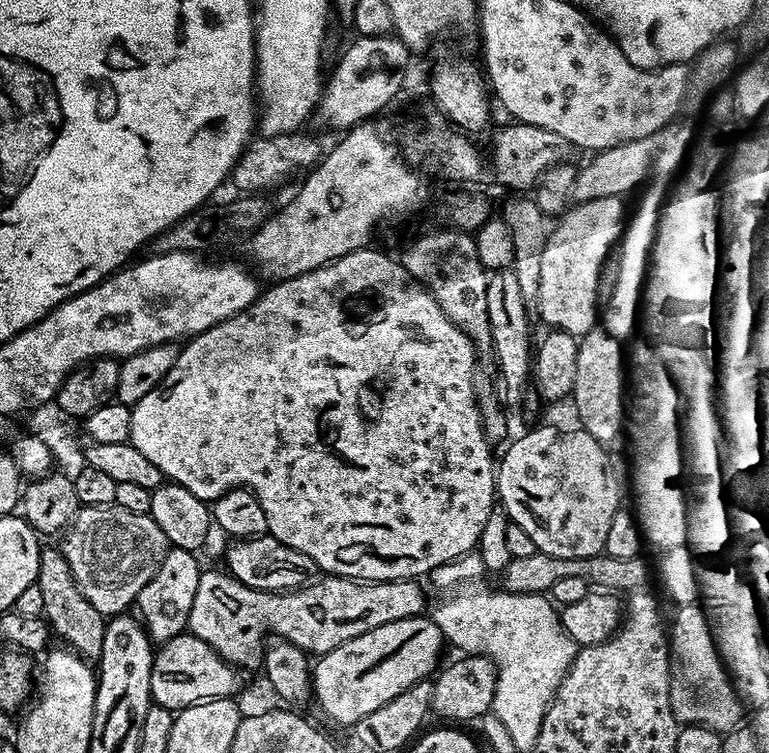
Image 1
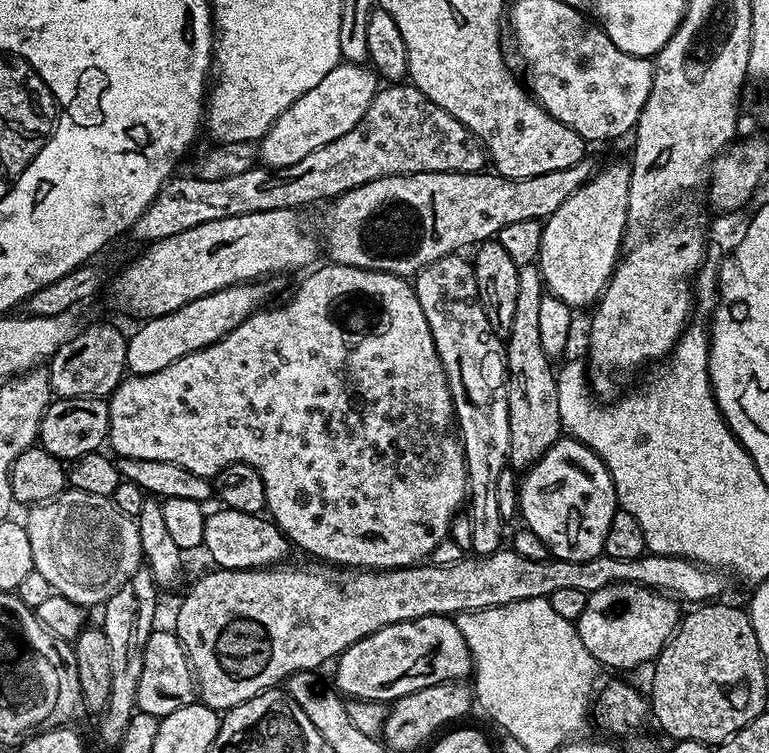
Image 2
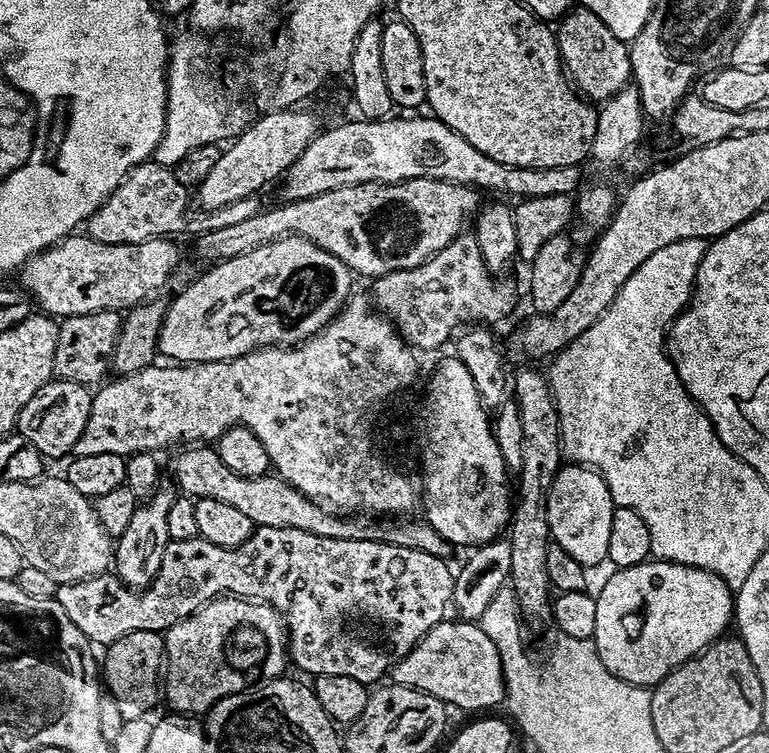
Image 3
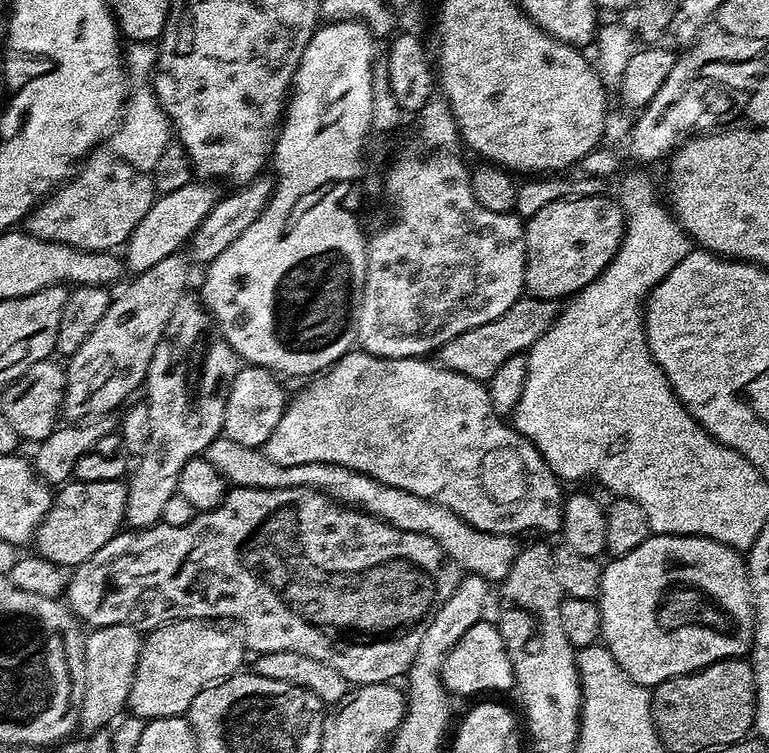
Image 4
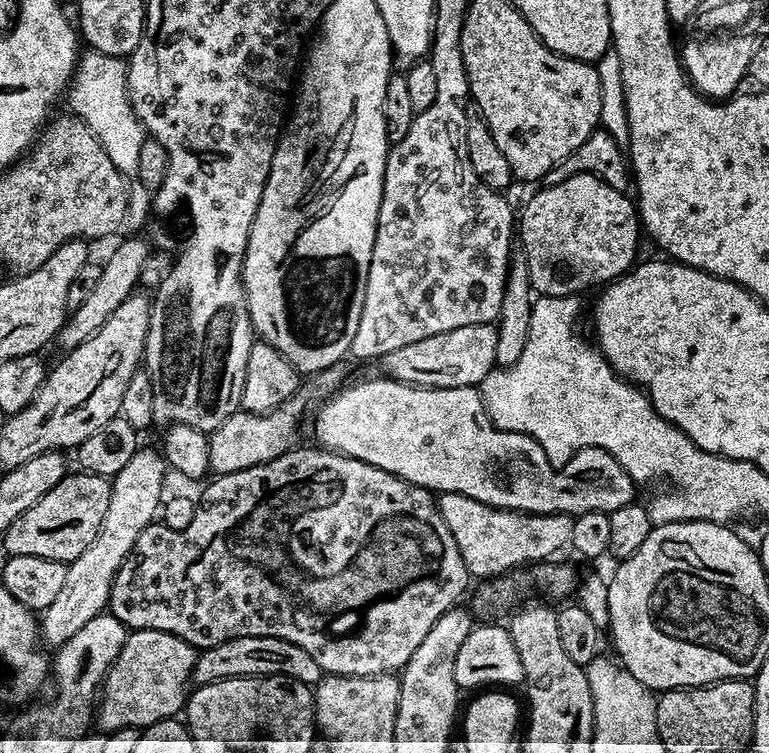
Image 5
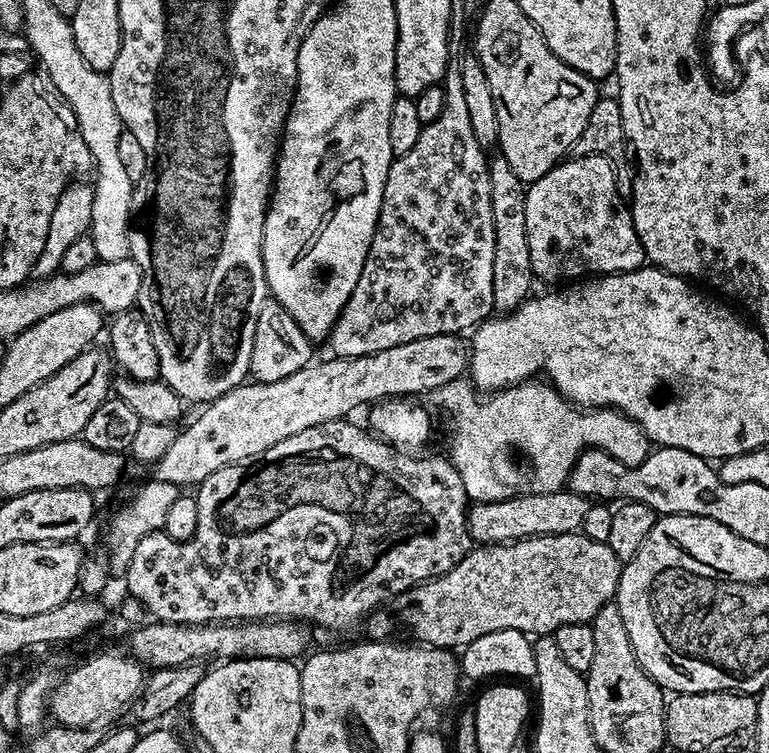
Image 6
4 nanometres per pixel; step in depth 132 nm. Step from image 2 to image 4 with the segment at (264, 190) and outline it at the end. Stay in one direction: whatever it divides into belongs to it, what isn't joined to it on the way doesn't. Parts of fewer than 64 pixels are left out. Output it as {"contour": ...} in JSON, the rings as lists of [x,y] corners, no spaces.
{"contour":[[[93,150],[84,157],[75,169],[74,175],[60,185],[50,196],[45,196],[26,217],[26,231],[39,240],[49,240],[59,244],[69,244],[84,252],[107,252],[124,246],[131,232],[146,217],[158,193],[152,187],[152,177],[130,166],[123,158],[111,150]]]}

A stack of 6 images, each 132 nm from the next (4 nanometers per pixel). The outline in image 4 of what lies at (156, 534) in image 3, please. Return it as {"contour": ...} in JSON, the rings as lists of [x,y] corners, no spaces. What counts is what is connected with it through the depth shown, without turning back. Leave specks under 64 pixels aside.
{"contour":[[[184,295],[178,306],[174,306],[174,314],[170,314],[164,338],[156,347],[154,358],[150,358],[146,381],[146,389],[148,388],[146,403],[150,410],[150,442],[146,442],[146,450],[135,461],[134,471],[126,480],[128,501],[124,518],[127,527],[132,530],[150,528],[154,524],[161,523],[160,515],[167,500],[177,495],[178,474],[182,474],[182,466],[197,459],[207,450],[210,442],[214,442],[216,437],[223,433],[230,386],[242,367],[240,357],[220,335],[208,309],[195,295],[193,296]]]}

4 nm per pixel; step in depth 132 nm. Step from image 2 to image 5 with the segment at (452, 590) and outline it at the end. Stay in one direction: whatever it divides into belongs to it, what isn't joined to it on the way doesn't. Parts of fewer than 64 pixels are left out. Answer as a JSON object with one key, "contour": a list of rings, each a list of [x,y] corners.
{"contour":[[[149,628],[129,631],[98,693],[95,727],[100,727],[104,734],[123,728],[147,730],[159,720],[173,719],[175,712],[185,707],[197,655],[197,649],[169,632]]]}

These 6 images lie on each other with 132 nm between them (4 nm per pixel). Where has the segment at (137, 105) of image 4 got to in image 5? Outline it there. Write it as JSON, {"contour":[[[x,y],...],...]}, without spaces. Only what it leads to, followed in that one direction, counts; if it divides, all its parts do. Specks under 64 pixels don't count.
{"contour":[[[85,51],[77,61],[76,71],[66,92],[67,100],[72,107],[69,109],[96,135],[102,150],[106,150],[110,162],[114,162],[118,171],[123,174],[135,173],[146,133],[128,101],[125,61],[119,56]]]}

